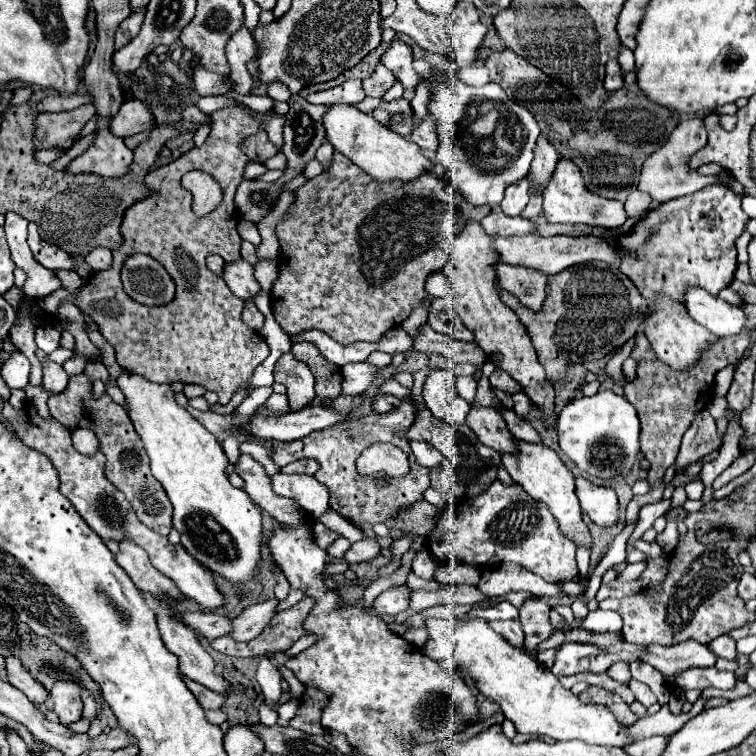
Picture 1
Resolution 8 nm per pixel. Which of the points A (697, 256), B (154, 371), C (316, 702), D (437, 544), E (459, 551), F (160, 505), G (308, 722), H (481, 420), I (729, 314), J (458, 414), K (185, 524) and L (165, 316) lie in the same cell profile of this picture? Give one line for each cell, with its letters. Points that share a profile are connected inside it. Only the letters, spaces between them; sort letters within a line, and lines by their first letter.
A
B L
C G
D E
F
H
I
J
K

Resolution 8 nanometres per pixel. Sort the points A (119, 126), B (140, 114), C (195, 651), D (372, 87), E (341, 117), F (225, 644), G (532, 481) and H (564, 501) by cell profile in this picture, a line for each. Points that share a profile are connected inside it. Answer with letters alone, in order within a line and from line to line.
A B
C
D
E
F
G H

